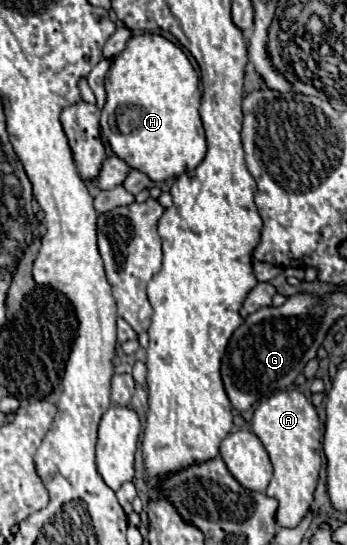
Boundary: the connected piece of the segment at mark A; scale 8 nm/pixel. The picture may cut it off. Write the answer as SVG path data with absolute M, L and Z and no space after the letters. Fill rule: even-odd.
M294 389L262 399L254 411L250 425L256 437L266 447L274 465L274 475L266 489L266 495L278 501L278 509L274 515L276 525L292 529L308 515L314 501L314 489L318 485L318 473L322 465L320 453L324 425L320 423L314 405L300 391Z

